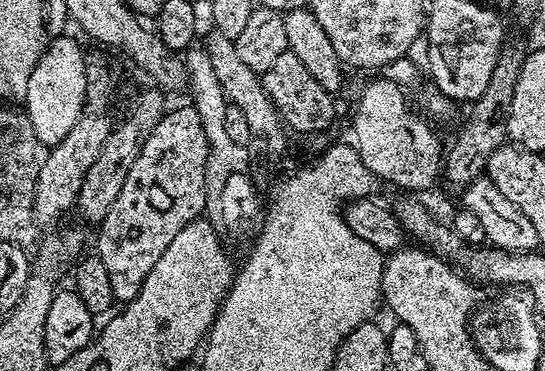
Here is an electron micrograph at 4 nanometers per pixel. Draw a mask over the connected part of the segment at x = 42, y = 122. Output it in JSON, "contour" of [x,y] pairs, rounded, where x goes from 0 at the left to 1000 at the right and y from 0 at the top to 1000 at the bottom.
{"contour":[[[97,100],[70,162],[62,194],[55,194],[55,226],[40,270],[55,334],[90,399],[121,377],[128,345],[136,345],[158,270],[158,135],[132,102]]]}

